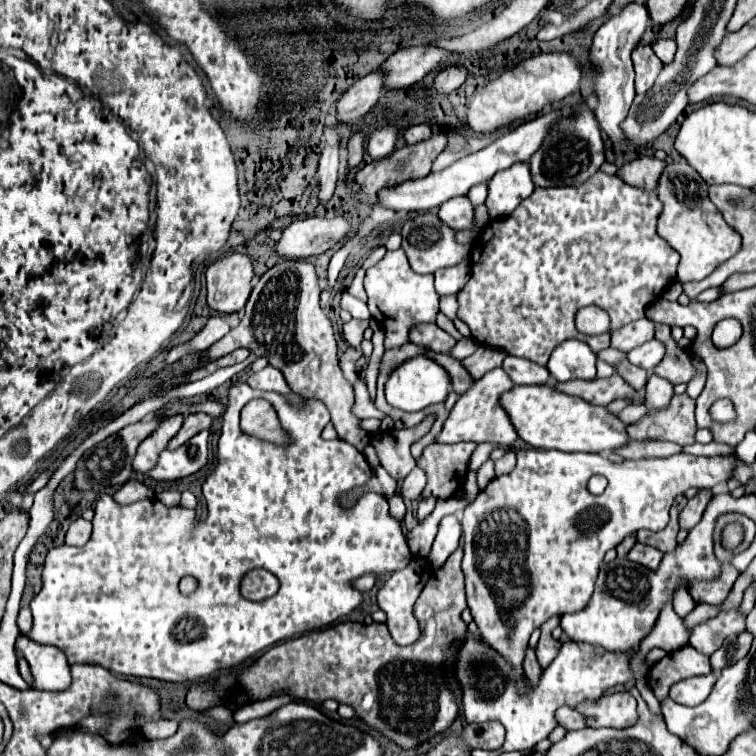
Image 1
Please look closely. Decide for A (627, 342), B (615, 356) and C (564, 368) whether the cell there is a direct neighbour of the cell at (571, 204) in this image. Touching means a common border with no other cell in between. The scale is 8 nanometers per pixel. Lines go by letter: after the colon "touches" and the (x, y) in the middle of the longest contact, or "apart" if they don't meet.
A: touches (622, 326)
B: touches (603, 349)
C: touches (571, 339)

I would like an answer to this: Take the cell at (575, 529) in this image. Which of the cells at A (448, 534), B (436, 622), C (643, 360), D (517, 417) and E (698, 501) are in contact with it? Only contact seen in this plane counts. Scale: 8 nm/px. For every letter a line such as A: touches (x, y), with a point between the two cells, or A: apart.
A: touches (461, 529)
B: touches (463, 576)
C: apart
D: touches (566, 451)
E: touches (706, 487)

